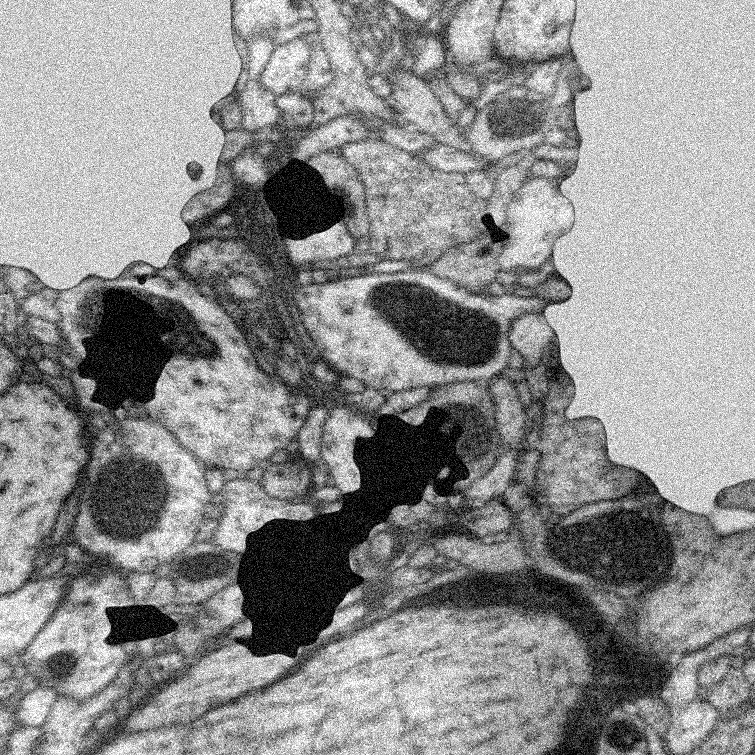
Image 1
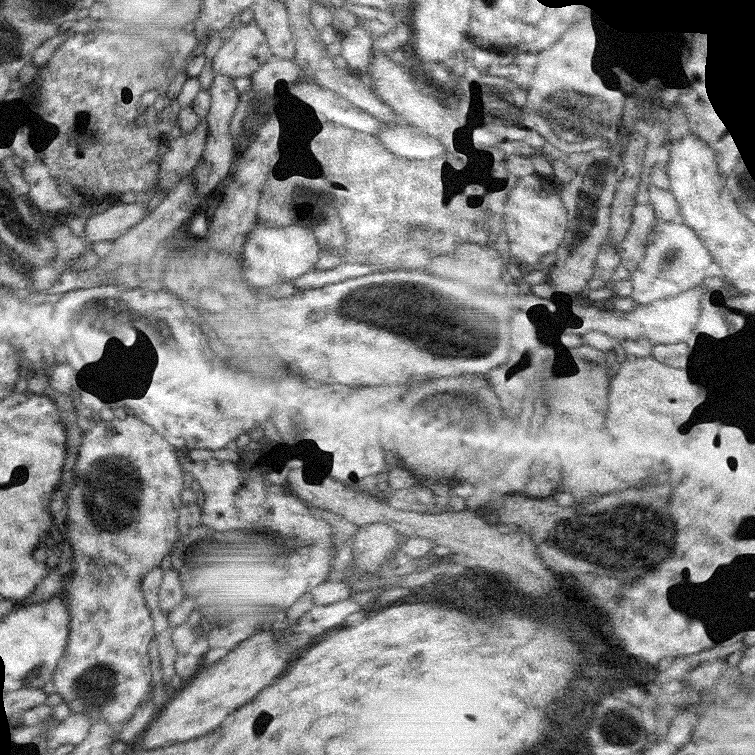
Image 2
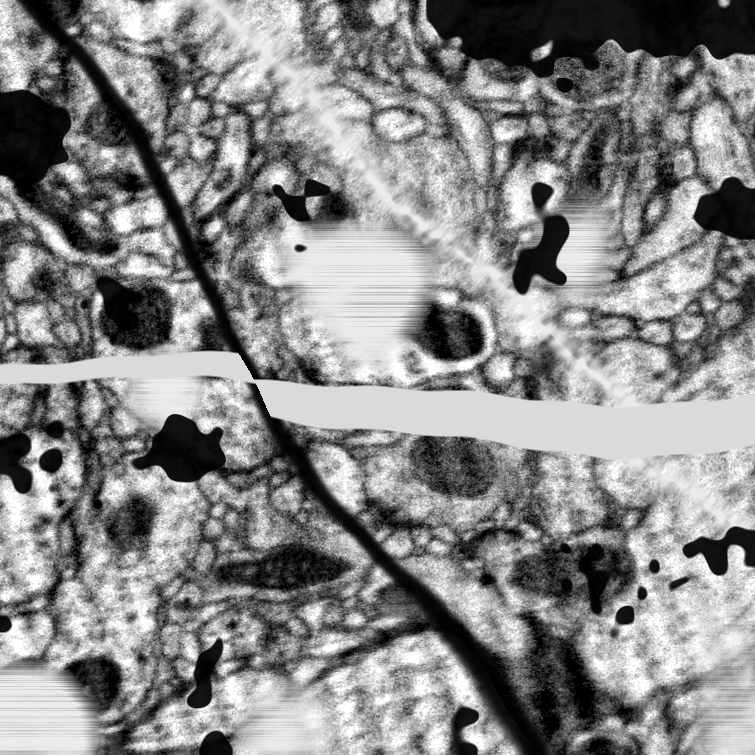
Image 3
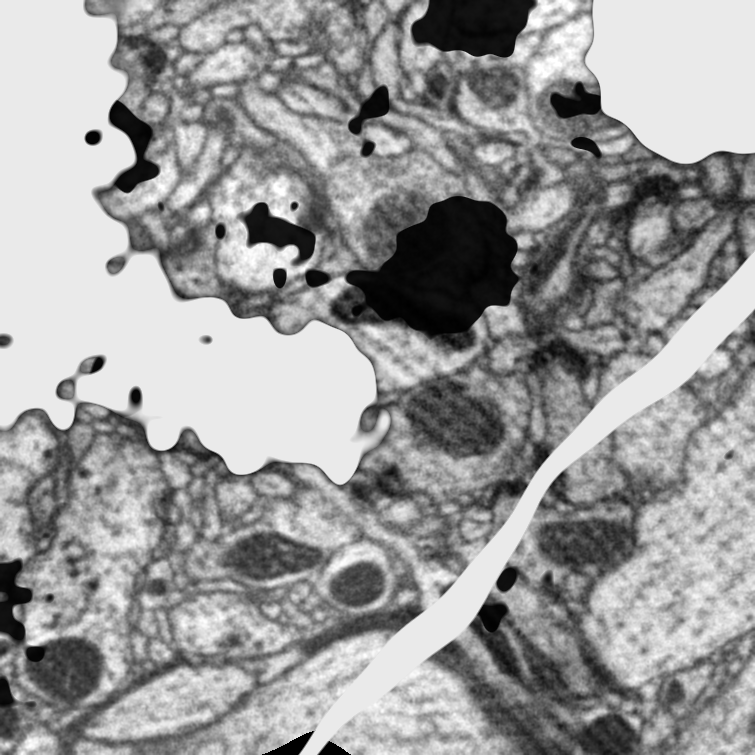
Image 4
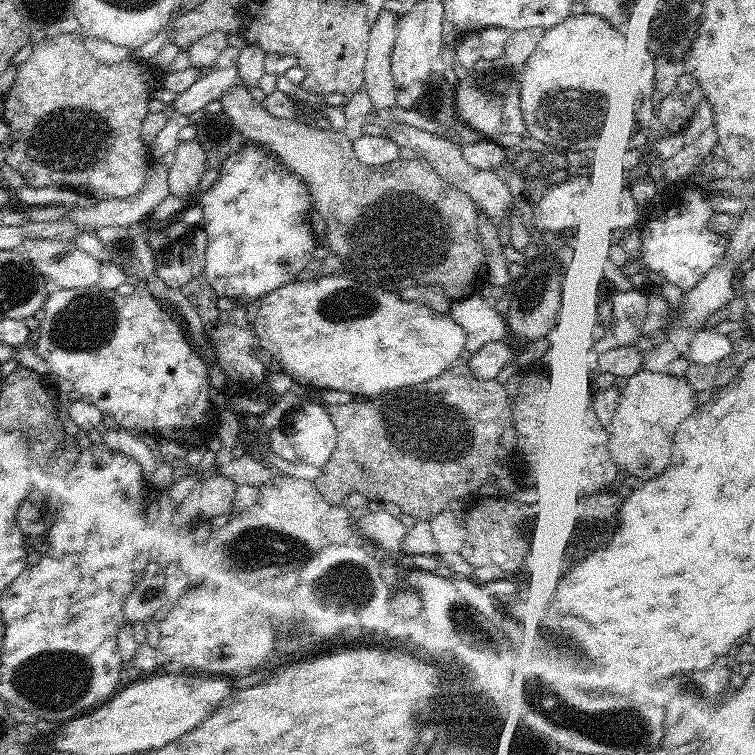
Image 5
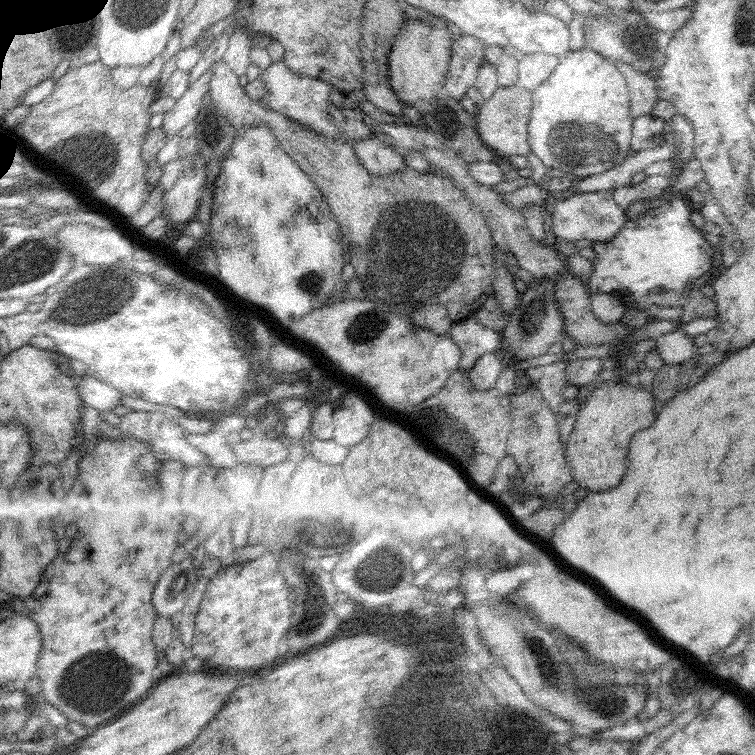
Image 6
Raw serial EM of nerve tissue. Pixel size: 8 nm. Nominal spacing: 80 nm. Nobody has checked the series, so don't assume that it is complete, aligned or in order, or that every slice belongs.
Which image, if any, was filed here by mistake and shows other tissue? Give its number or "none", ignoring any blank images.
none

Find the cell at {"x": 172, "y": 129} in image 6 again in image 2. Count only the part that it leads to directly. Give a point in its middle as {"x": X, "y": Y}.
{"x": 248, "y": 47}

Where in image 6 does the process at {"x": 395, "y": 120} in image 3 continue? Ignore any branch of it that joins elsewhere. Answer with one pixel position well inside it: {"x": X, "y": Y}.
{"x": 377, "y": 157}

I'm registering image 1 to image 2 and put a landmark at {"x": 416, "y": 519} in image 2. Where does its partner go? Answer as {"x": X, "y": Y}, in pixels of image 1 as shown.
{"x": 413, "y": 534}

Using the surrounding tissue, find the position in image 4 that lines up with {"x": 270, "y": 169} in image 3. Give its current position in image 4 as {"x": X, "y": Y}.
{"x": 260, "y": 153}

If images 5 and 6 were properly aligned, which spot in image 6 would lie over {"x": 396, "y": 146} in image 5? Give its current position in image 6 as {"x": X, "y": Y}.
{"x": 407, "y": 152}

